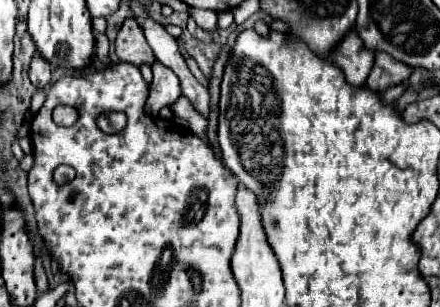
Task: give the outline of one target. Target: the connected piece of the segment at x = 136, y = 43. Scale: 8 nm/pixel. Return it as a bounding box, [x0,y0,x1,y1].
[115,18,155,66]

